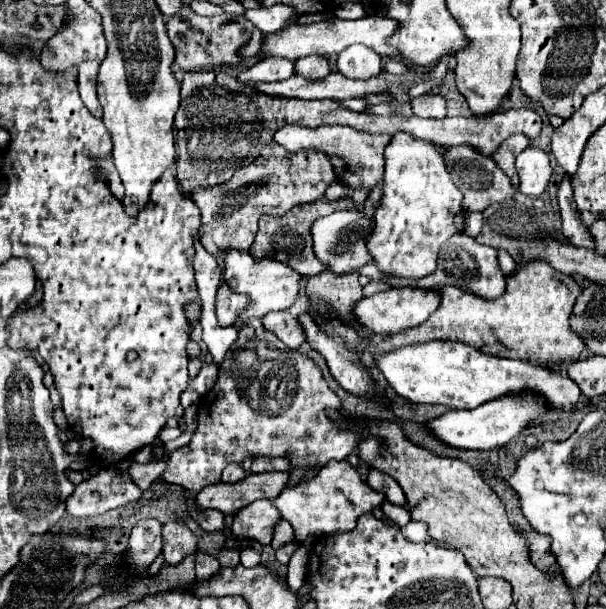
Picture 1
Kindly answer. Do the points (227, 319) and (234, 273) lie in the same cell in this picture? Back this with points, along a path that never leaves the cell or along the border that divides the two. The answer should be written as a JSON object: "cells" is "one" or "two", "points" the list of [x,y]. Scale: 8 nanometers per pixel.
{"cells":"two","points":[[223,281],[229,289],[238,294],[248,295],[251,298],[251,306],[241,315],[240,320]]}

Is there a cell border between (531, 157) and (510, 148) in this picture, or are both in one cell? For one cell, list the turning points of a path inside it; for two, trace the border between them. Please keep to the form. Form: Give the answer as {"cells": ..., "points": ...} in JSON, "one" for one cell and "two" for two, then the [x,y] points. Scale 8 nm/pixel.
{"cells":"two","points":[[518,186],[519,178],[517,177],[515,161],[518,157],[518,154],[520,154],[522,150],[525,150],[530,145]]}

